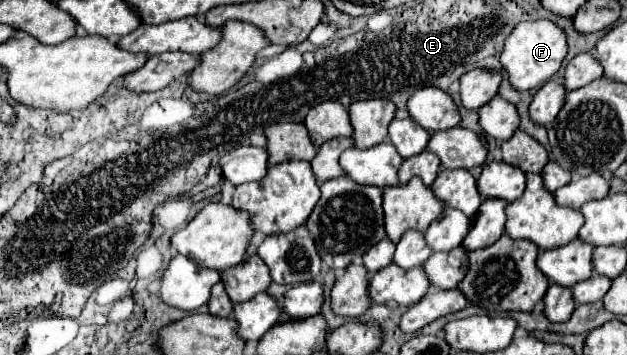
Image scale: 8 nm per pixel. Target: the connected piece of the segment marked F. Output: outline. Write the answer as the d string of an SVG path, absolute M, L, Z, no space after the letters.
M541 19L541 21L519 23L511 31L511 35L505 39L505 47L501 51L499 61L507 73L511 87L515 87L517 91L527 91L527 89L537 89L543 83L547 83L549 77L559 71L565 55L567 55L565 33L549 19Z

